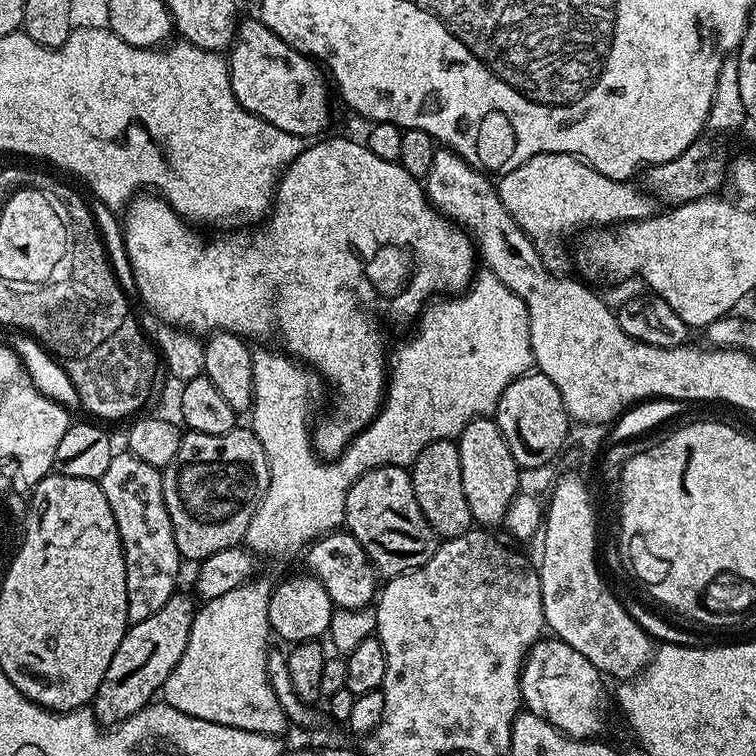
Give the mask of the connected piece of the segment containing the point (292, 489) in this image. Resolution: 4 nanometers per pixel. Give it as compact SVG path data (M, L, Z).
M487 270L481 271L479 275L473 279L470 287L459 293L449 295L447 298L436 298L425 307L424 311L418 317L418 325L420 329L409 338L405 344L400 344L396 348L396 353L390 356L390 371L388 374L388 383L386 385L386 395L383 404L380 406L380 412L376 415L371 423L356 433L354 439L344 448L343 454L331 460L323 460L318 457L315 448L312 447L311 427L308 424L308 410L310 408L309 396L316 392L316 387L322 384L321 377L313 374L305 365L297 362L295 359L289 358L283 351L275 350L271 352L268 348L256 348L252 353L252 369L254 370L254 390L252 391L252 407L250 409L250 427L258 442L261 442L262 448L266 452L268 469L270 470L270 486L263 496L262 502L258 506L258 510L251 518L249 526L246 528L243 543L253 555L263 556L286 556L301 552L321 536L328 535L329 532L339 529L344 524L346 494L349 493L350 486L358 480L358 478L374 468L380 468L382 465L392 464L399 468L411 469L412 463L418 458L418 454L422 454L422 450L426 450L426 446L435 440L456 440L462 430L466 430L466 426L471 420L488 418L495 413L498 406L498 398L502 398L502 390L506 390L506 386L510 386L510 382L514 382L520 376L527 376L533 371L534 361L532 358L532 347L530 346L530 338L528 337L528 311L522 302L522 298L518 298L518 294L514 294L510 290L506 290L506 286L502 286L502 282L498 282L498 278L494 278L494 274Z

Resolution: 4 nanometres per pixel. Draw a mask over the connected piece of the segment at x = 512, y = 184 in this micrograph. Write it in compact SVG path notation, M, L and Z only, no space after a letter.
M543 152L531 156L522 162L522 166L503 173L496 184L496 193L502 198L502 206L506 206L506 210L518 214L520 227L535 244L544 265L551 272L559 273L564 264L564 236L560 232L572 232L575 228L588 230L593 226L616 226L653 215L653 197L637 188L632 182L615 180L602 174L578 156Z

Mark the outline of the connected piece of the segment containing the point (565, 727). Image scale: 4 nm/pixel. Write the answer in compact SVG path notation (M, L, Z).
M541 638L528 651L528 659L520 672L520 699L527 711L550 721L559 732L565 732L575 740L591 740L599 737L599 732L604 728L604 711L607 710L608 704L604 701L603 682L605 683L602 673L590 661L582 658L582 654L574 650L574 646L566 646L566 642L555 638Z

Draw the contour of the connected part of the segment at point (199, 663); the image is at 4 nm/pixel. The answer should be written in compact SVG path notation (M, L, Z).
M253 578L222 598L203 601L197 607L186 650L166 678L162 700L190 718L280 736L290 723L268 684L268 611L274 584L260 579Z

